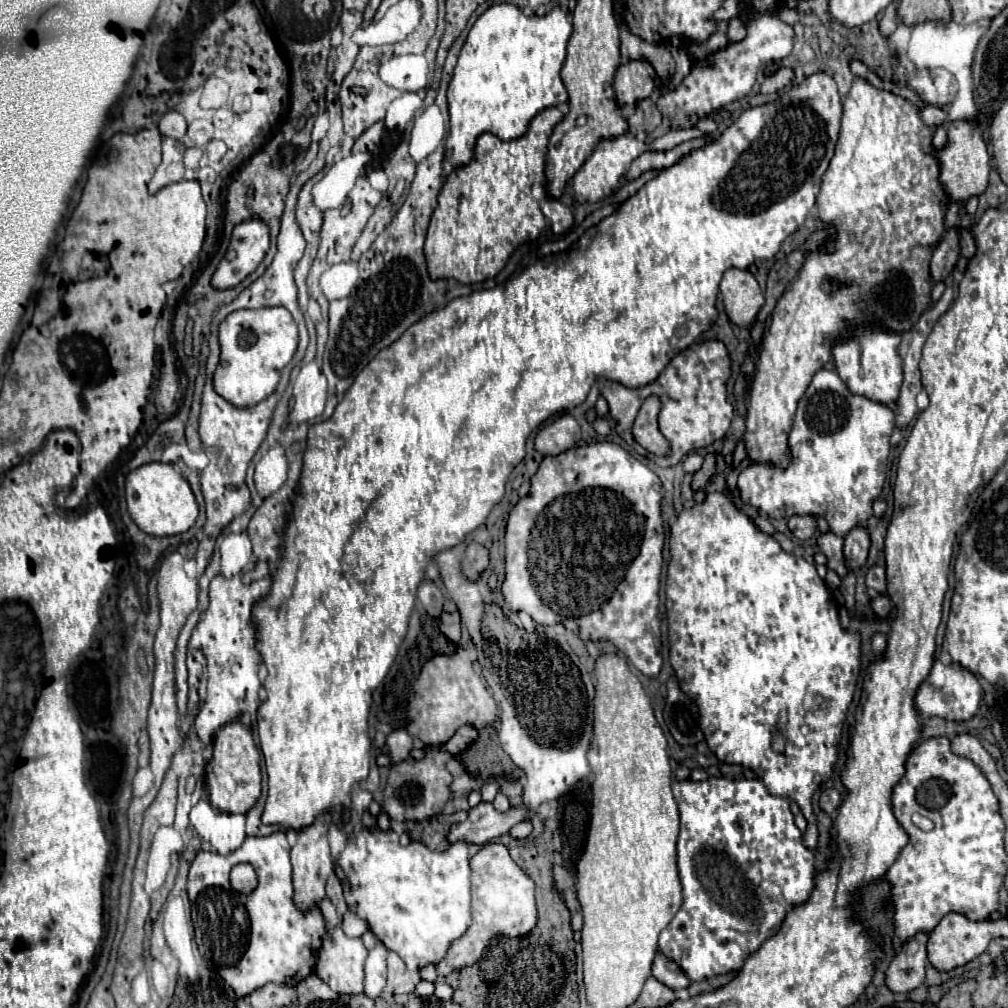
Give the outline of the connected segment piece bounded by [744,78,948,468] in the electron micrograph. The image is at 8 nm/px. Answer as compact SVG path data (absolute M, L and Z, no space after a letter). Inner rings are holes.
M856 78L852 92L844 100L842 126L836 144L836 152L824 174L822 188L818 194L818 216L824 224L836 224L838 238L830 248L812 252L792 288L782 294L774 312L770 332L764 336L764 344L756 364L756 376L750 392L744 444L750 462L772 464L786 468L792 462L788 444L788 432L792 430L798 400L804 396L812 376L832 360L830 346L838 336L848 338L848 326L864 320L878 320L894 332L908 332L922 312L930 306L930 256L934 246L944 236L944 214L946 214L946 192L938 182L938 160L932 148L930 128L920 120L918 108L906 98L882 92L866 80ZM824 278L834 278L848 288L836 294L826 294L820 284Z

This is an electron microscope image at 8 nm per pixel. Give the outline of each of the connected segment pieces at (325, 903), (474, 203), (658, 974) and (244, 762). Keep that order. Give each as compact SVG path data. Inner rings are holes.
M328 896L320 902L320 908L322 908L322 914L324 914L324 918L326 918L326 922L328 922L328 930L332 930L336 924L338 924L338 920L340 920L340 916L338 916L338 912L336 912L336 908L332 906L332 902L328 900Z
M558 108L542 110L530 124L530 130L512 142L502 142L492 134L482 134L476 142L474 160L458 170L452 170L448 180L444 182L438 206L432 214L432 222L426 236L426 262L432 280L438 278L456 278L460 284L476 284L486 278L494 278L508 262L510 254L524 242L538 238L544 230L568 230L566 226L574 224L572 212L560 206L560 200L546 194L546 152L548 138L552 136L554 126L562 120L562 112Z
M656 954L656 960L654 960L654 968L652 968L652 976L658 978L662 984L666 984L668 988L672 988L674 992L676 990L682 990L682 988L688 988L690 986L690 980L688 976L682 972L680 966L676 966L672 960L668 960L664 954Z
M236 720L220 728L214 738L214 754L212 754L212 772L206 778L210 802L220 812L228 814L246 814L262 792L262 774L260 774L260 754L254 744L254 738L242 724Z

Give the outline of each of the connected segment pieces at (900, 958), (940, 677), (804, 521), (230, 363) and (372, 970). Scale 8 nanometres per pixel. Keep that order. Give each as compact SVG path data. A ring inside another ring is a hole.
M924 932L904 942L886 972L886 984L890 990L910 992L922 984L926 968L926 942L928 934Z
M940 660L934 662L930 676L922 682L916 694L916 708L920 716L940 716L946 720L970 720L978 714L980 702L984 696L982 678L958 664L942 664Z
M790 516L788 528L796 538L810 538L816 532L816 518L814 516Z
M268 306L228 314L220 324L218 338L222 352L214 374L214 388L220 392L220 396L236 406L252 406L276 390L282 368L296 352L298 328L286 308Z
M378 944L376 948L370 950L364 972L366 972L364 994L378 998L386 986L386 946L384 944Z

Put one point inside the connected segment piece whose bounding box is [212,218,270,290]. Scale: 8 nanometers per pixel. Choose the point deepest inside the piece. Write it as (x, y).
(250, 240)

